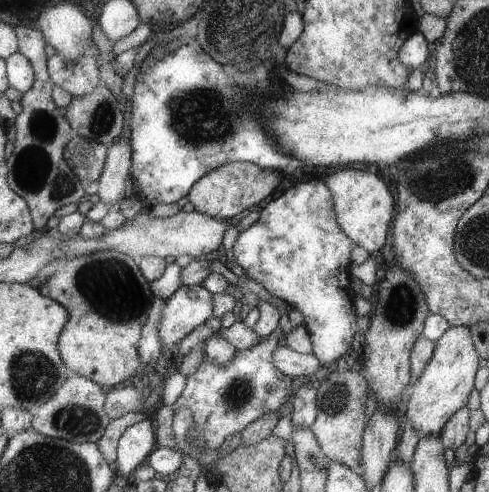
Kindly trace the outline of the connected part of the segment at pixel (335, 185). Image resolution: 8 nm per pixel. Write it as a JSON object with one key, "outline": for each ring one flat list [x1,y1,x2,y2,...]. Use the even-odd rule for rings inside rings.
{"outline":[[337,168,337,172,329,173,325,178,334,196,334,207,339,226,364,249,371,254,379,252,389,240,391,224,396,219,395,198,385,184,383,178,359,172,353,168]]}

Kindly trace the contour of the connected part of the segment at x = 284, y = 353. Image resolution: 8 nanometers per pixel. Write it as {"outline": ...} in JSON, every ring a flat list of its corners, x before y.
{"outline":[[285,343,274,352,274,363,279,370,283,371,283,374,291,375,293,378,313,376,321,370,321,366,325,366,314,352,300,353]]}

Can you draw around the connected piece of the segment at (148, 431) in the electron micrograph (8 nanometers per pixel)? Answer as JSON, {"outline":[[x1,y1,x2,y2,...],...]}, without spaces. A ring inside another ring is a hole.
{"outline":[[144,418,142,421,127,427,120,436,117,446,117,458,114,464,118,466,118,470,122,474,131,474,131,472,135,472,141,465,147,463,148,456,156,448,158,446,155,428,153,428,151,420]]}

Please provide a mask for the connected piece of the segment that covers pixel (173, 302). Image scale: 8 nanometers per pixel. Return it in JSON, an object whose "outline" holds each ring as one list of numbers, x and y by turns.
{"outline":[[182,285,169,300,166,300,159,327,161,342,164,346,179,347,179,344,185,341,198,326,214,316,213,295,203,285]]}

